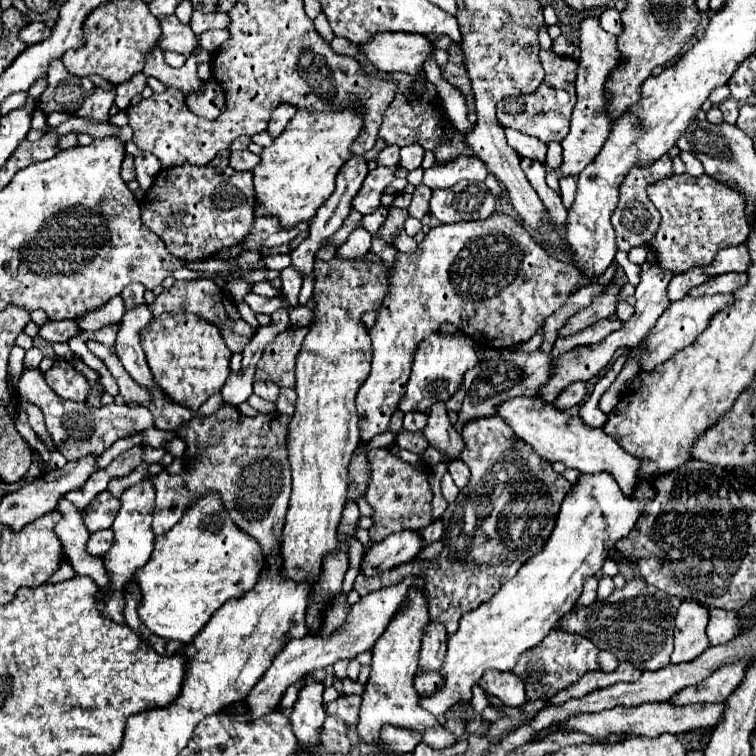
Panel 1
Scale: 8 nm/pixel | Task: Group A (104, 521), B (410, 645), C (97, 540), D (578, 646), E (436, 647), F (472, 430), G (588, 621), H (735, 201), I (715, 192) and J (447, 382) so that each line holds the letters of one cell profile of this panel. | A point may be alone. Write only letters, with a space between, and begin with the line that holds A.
A
B
C
D
E
F
G
H I
J

